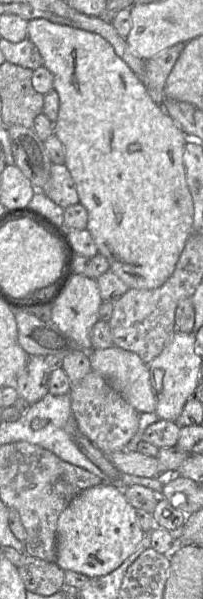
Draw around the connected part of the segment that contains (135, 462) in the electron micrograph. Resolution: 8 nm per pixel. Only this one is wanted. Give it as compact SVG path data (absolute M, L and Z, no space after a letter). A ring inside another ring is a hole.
M117 451L107 455L121 474L130 474L148 478L160 477L156 457L144 455L138 451Z

